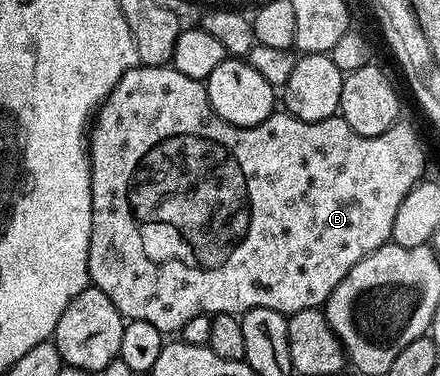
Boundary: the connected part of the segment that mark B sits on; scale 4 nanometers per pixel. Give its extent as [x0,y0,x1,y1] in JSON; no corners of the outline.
[89,64,424,336]

